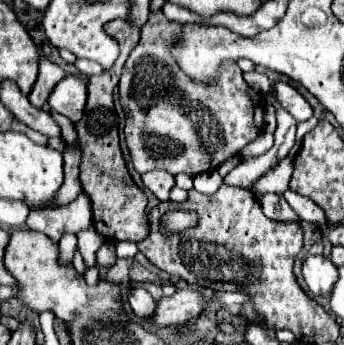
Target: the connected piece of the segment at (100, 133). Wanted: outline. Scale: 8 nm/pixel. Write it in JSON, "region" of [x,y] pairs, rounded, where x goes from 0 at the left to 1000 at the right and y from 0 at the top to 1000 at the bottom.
{"region":[[[326,61],[308,90],[343,113],[349,125],[349,165],[326,188],[326,200],[302,206],[297,217],[267,217],[256,229],[256,293],[244,316],[244,339],[215,357],[227,403],[221,420],[238,438],[233,467],[233,525],[244,559],[267,583],[267,652],[273,664],[302,687],[326,699],[384,699],[401,704],[430,681],[436,641],[430,641],[430,571],[424,559],[384,525],[355,438],[349,438],[349,403],[343,403],[343,339],[331,322],[331,252],[349,235],[349,206],[360,194],[360,177],[372,154],[401,130],[407,84],[395,72],[372,72],[366,61]]]}

